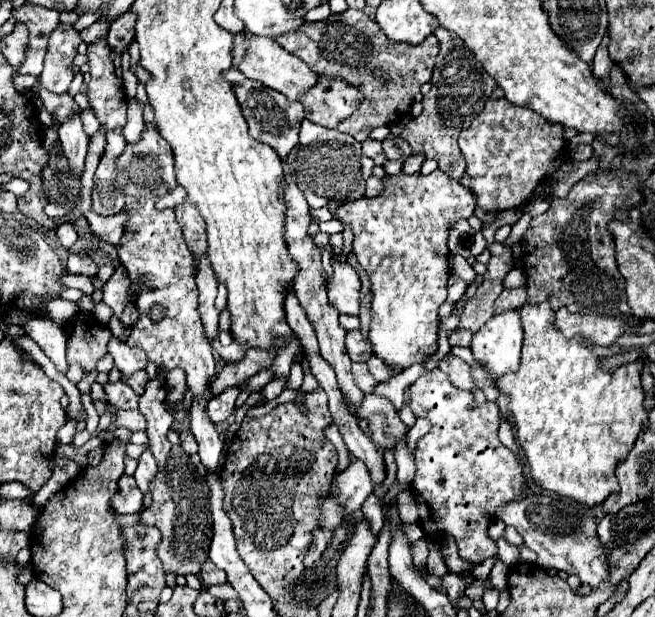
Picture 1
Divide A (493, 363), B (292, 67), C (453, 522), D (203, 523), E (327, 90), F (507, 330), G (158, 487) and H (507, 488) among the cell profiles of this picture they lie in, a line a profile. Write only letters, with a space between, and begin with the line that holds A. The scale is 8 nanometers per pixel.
A F
B
C H
D G
E

